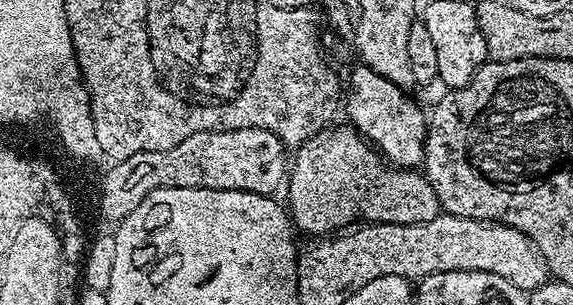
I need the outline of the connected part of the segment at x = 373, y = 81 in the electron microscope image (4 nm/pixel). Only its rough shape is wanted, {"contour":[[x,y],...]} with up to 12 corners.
{"contour":[[356,66],[345,116],[388,161],[423,163],[429,116]]}

